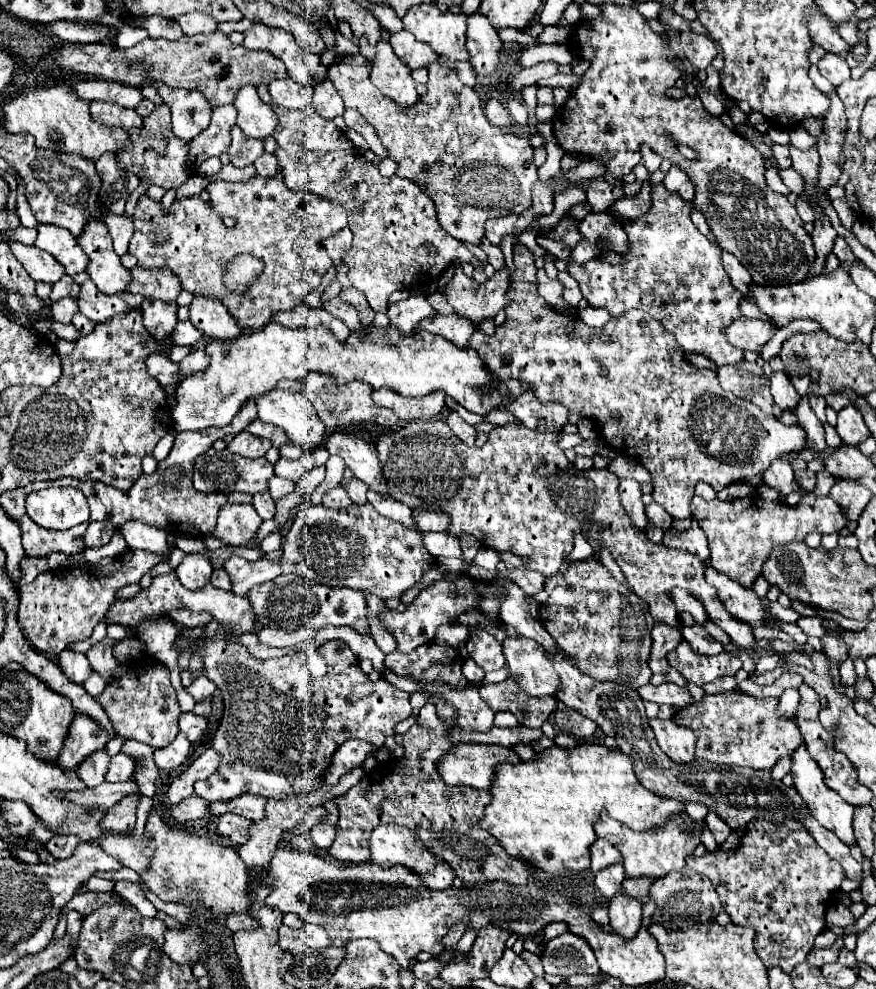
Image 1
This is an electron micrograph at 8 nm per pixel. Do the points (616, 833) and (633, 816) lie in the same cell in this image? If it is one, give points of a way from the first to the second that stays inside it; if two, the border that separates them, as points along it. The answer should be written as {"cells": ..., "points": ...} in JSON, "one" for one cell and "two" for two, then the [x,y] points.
{"cells":"two","points":[[620,822],[627,824],[632,830],[645,832],[661,828],[663,825],[666,825],[666,822],[670,821],[670,818],[684,813]]}

